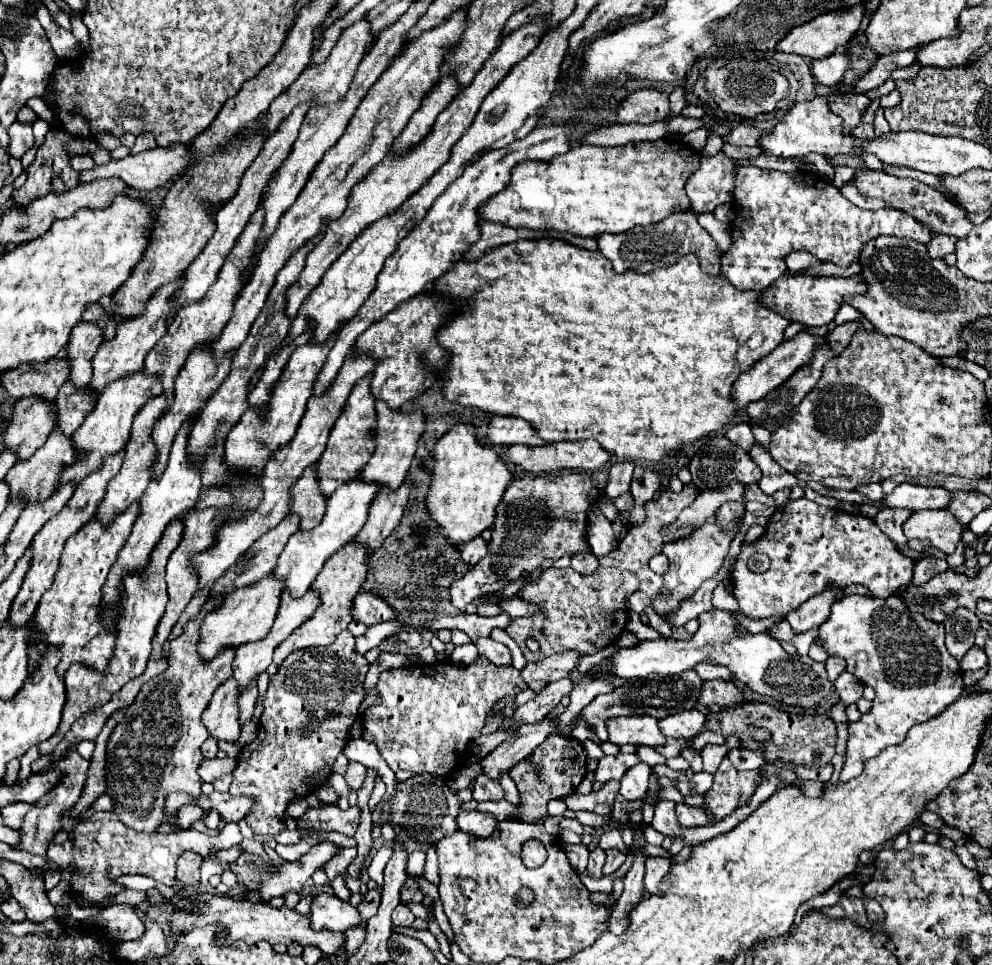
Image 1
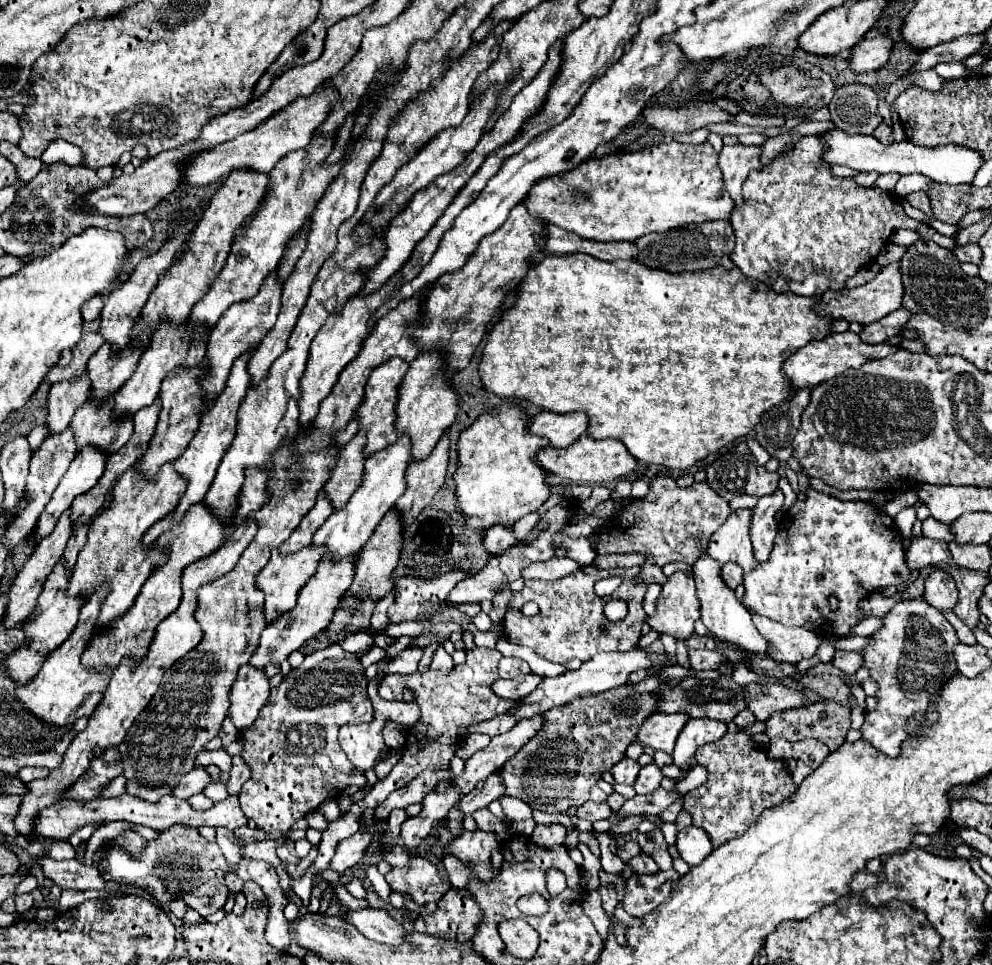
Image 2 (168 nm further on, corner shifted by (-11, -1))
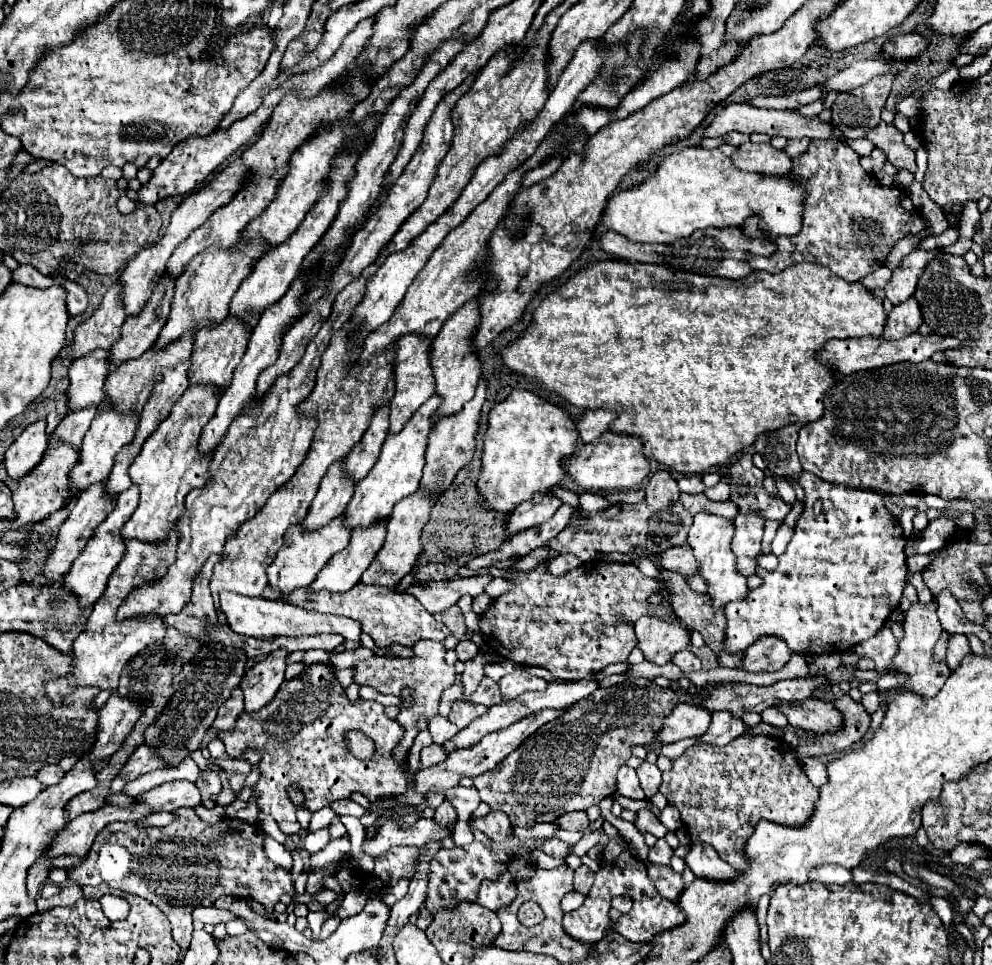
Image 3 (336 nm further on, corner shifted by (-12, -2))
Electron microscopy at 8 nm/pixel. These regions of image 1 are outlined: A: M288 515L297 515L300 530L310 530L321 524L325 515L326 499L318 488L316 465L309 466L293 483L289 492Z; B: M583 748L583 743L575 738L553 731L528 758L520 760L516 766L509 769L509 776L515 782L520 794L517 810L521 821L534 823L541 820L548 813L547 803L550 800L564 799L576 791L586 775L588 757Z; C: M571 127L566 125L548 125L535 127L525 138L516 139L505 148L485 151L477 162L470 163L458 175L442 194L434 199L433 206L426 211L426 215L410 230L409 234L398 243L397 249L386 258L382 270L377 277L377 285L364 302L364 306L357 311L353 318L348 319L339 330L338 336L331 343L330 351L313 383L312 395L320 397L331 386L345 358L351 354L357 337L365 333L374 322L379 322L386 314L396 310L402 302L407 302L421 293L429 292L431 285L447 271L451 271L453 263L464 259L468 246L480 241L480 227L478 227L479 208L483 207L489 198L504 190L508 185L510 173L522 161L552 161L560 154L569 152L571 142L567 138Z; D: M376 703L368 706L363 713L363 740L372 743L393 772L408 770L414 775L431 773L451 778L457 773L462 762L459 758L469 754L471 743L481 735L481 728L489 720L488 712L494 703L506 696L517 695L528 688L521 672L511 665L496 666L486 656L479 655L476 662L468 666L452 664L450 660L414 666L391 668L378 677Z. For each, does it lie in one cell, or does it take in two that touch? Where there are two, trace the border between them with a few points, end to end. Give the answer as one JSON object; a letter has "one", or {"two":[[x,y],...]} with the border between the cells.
{"A":"one","B":"one","C":"one","D":"one"}

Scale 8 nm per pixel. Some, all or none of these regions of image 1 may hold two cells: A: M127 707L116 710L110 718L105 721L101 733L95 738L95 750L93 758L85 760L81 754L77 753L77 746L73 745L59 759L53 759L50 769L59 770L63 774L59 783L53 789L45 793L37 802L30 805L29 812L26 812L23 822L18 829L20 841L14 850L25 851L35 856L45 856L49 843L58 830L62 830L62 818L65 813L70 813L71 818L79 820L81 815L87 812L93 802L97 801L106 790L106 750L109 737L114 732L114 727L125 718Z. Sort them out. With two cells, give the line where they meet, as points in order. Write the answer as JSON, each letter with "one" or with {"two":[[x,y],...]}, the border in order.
{"A":{"two":[[90,761],[82,790],[78,799],[70,808],[70,812]]}}

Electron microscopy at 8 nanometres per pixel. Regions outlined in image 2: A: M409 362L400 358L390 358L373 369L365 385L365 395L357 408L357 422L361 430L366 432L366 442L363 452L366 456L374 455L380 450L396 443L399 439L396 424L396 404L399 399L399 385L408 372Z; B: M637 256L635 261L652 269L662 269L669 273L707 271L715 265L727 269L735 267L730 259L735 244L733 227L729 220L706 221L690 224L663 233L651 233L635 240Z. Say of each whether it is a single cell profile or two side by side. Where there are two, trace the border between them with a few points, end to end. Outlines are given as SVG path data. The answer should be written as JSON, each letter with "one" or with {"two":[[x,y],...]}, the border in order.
{"A":"one","B":"one"}

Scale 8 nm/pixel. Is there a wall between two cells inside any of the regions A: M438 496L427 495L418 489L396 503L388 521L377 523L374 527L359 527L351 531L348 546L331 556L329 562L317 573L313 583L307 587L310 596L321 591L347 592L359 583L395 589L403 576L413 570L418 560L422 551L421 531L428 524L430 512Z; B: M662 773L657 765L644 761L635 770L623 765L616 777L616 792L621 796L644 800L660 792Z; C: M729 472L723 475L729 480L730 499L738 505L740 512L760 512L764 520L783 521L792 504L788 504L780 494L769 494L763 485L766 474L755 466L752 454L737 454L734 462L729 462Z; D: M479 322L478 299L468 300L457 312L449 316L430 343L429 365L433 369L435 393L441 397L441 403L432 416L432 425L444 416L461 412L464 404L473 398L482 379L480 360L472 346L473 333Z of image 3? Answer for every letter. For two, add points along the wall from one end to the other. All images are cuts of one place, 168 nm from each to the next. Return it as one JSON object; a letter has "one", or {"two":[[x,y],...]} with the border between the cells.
{"A":{"two":[[385,522],[384,541],[370,564],[362,572],[359,579],[360,582]]},"B":{"two":[[636,770],[641,791],[646,797]]},"C":"one","D":"one"}

